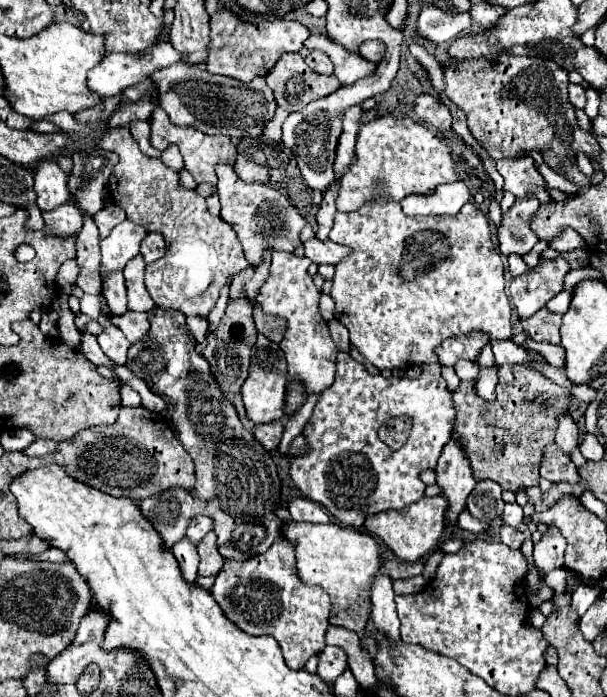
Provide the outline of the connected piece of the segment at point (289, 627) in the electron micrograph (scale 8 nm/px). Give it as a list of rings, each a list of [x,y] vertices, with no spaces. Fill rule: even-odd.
[[[277,539],[265,553],[247,561],[227,559],[211,589],[229,621],[249,635],[271,635],[277,639],[289,669],[303,669],[311,655],[325,647],[325,629],[329,621],[329,595],[323,587],[307,587],[297,573],[295,547],[287,539]]]

